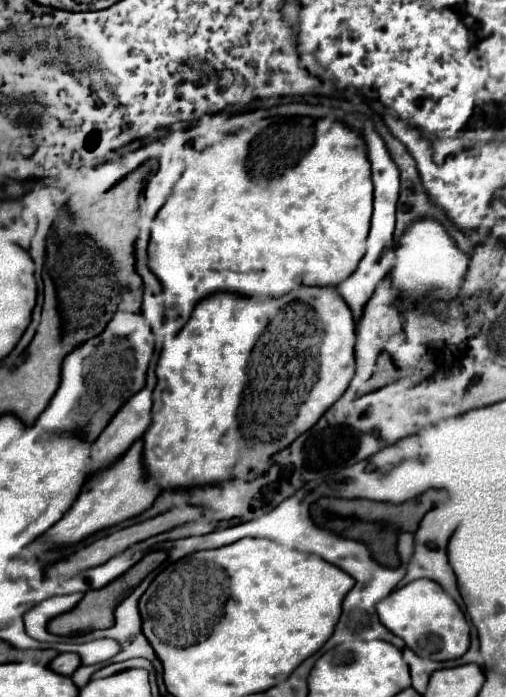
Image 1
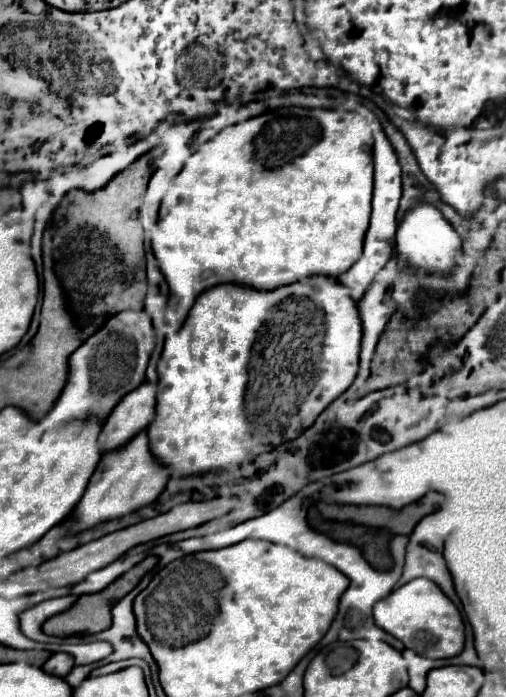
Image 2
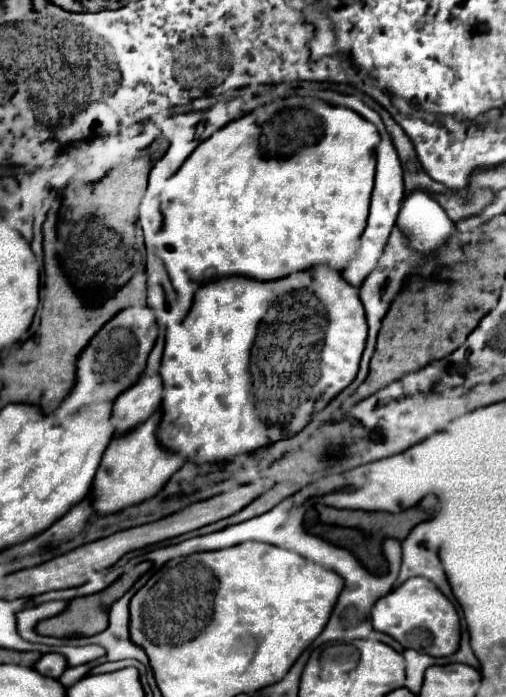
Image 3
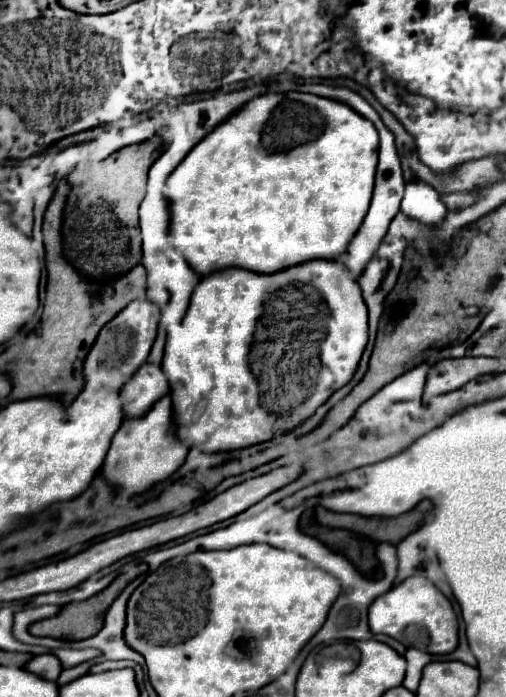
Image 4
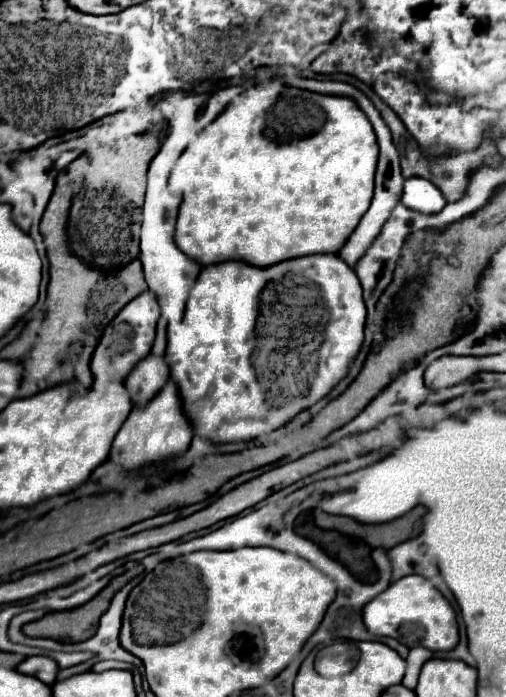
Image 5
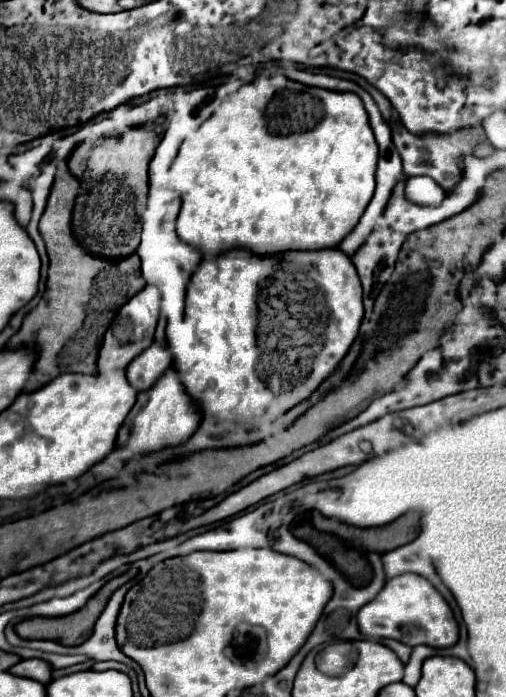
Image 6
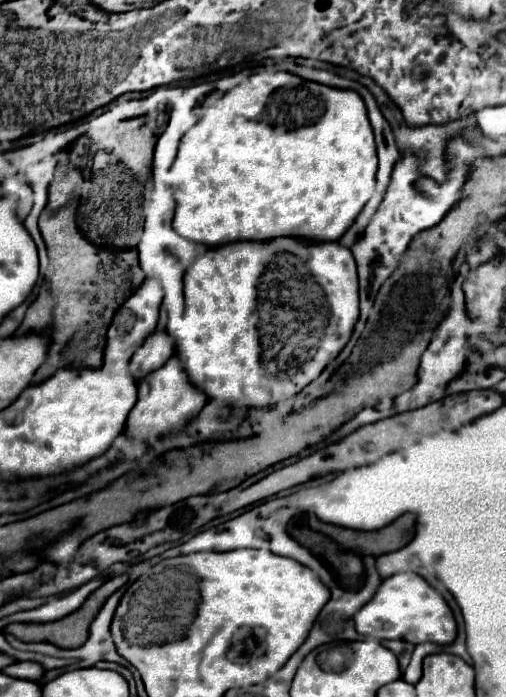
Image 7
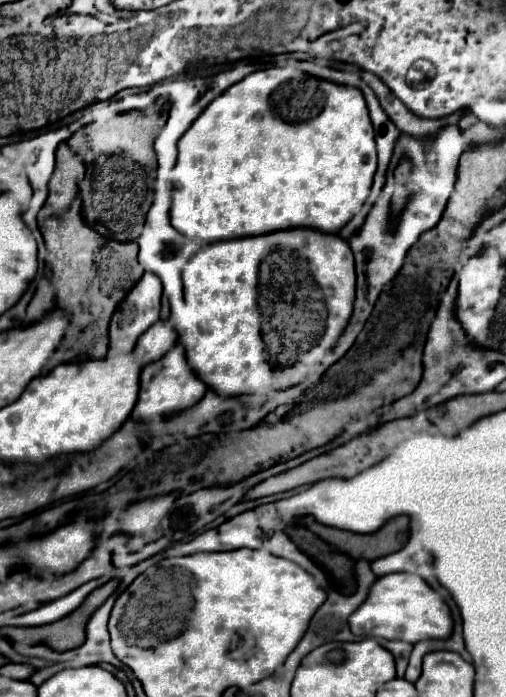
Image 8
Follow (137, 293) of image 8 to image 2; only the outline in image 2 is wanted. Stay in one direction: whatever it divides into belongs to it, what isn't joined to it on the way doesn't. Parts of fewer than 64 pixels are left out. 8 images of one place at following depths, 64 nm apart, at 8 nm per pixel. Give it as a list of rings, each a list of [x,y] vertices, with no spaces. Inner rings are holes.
[[[124,310],[114,314],[70,356],[68,384],[44,422],[62,422],[84,416],[108,416],[108,412],[122,400],[124,394],[132,392],[144,382],[144,372],[154,350],[154,342],[154,326],[144,310]]]

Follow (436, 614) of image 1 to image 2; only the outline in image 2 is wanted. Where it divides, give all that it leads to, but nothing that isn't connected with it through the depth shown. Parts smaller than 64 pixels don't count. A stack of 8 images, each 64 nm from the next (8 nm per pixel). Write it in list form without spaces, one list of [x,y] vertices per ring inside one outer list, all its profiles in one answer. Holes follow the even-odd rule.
[[[414,578],[408,584],[392,590],[386,598],[374,604],[374,622],[394,638],[398,638],[404,648],[410,648],[426,658],[452,658],[464,648],[464,622],[458,608],[450,602],[450,598],[428,578]]]

